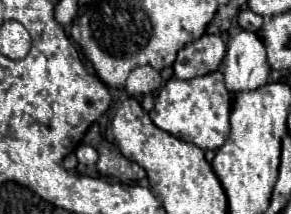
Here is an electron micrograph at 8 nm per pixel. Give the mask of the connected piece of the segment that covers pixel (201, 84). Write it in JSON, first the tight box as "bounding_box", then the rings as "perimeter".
{"bounding_box":[151,71,231,149],"perimeter":[[[219,71],[193,77],[193,79],[169,79],[151,109],[151,121],[167,131],[169,135],[189,141],[199,149],[219,149],[229,135],[229,111],[231,111],[231,93],[223,85],[223,75]]]}

